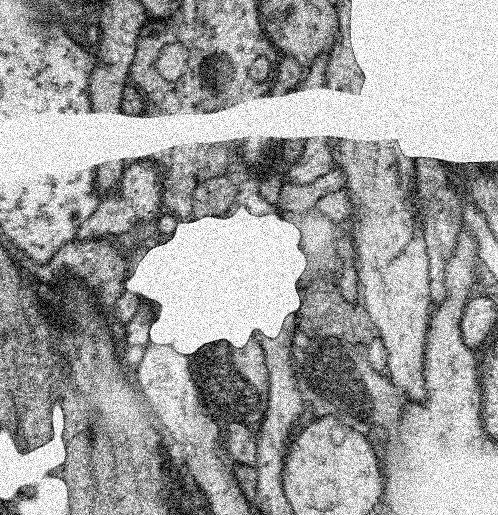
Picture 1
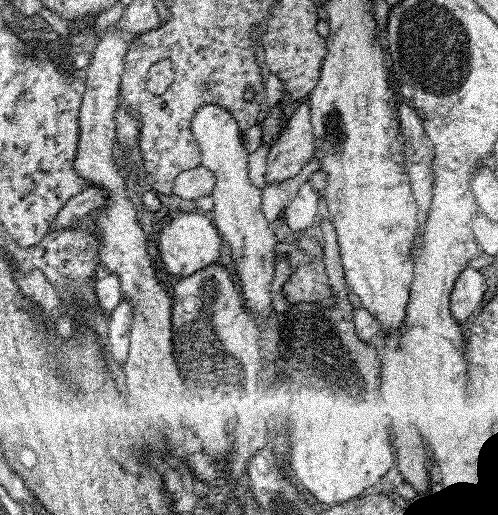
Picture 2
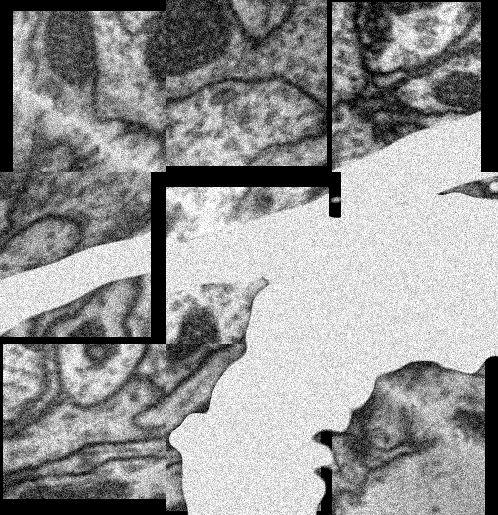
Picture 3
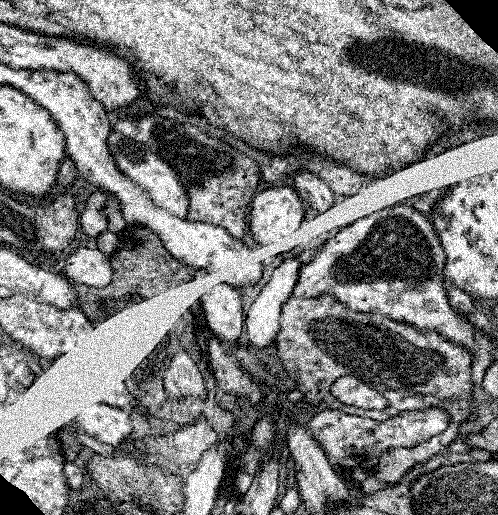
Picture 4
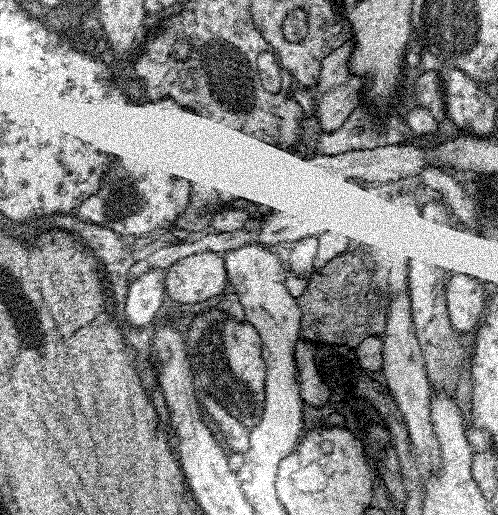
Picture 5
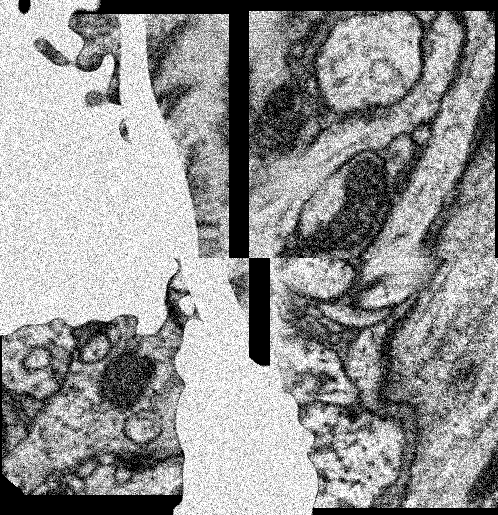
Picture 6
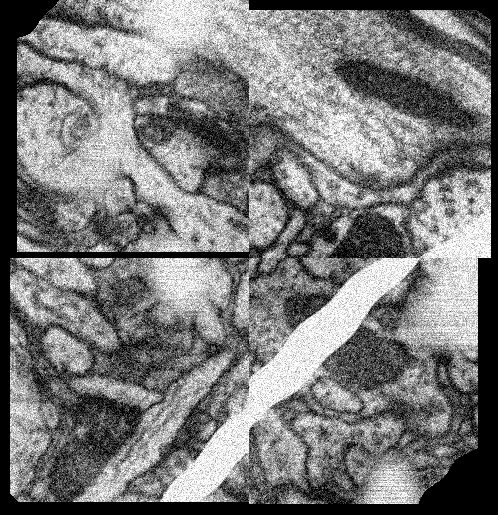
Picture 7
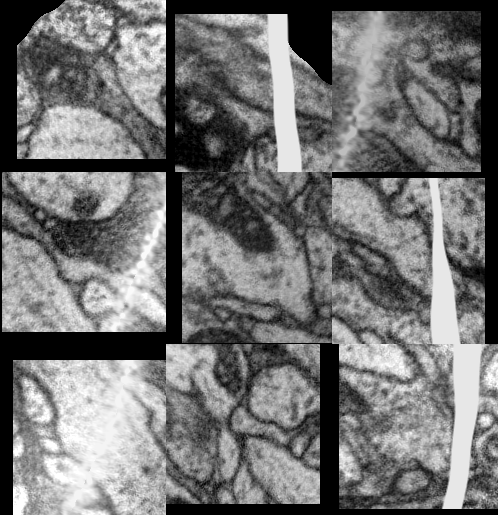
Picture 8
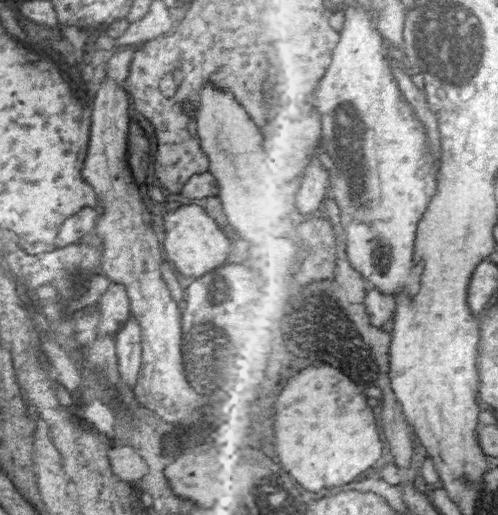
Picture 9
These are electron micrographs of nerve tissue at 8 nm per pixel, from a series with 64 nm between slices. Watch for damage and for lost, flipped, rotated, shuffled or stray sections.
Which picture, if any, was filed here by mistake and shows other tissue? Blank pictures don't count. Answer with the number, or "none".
3

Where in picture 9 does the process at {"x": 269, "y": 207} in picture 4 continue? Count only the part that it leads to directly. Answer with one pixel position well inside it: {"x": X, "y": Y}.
{"x": 196, "y": 246}

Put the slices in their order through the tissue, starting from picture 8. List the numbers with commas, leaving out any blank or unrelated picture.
8, 9, 2, 1, 6, 5, 7, 4

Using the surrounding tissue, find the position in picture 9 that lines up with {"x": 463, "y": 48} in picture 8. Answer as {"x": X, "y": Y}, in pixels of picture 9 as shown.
{"x": 62, "y": 389}

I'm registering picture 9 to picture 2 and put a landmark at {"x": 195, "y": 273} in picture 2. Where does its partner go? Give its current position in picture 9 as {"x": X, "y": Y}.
{"x": 206, "y": 280}

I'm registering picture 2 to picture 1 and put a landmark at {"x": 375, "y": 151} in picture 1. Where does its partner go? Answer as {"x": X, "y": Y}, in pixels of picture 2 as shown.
{"x": 361, "y": 131}

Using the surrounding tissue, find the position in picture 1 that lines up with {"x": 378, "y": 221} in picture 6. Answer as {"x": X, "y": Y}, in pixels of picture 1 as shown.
{"x": 201, "y": 382}

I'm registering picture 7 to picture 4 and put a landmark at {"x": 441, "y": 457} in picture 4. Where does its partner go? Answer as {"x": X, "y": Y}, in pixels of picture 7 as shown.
{"x": 404, "y": 457}

